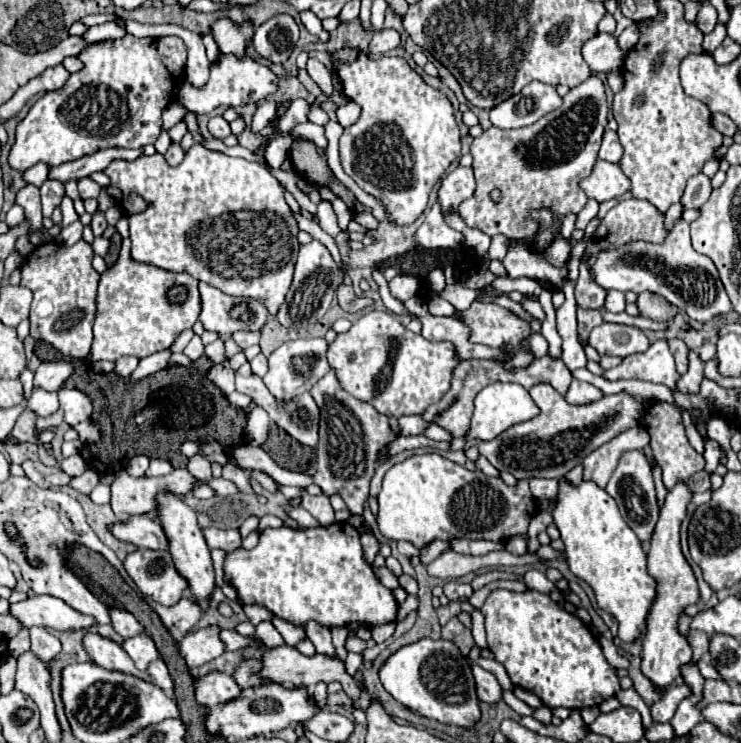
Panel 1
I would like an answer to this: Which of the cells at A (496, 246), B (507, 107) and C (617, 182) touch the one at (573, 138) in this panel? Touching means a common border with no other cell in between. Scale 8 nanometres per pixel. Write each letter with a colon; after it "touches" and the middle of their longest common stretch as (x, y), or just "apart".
A: touches (503, 234)
B: touches (532, 123)
C: touches (586, 177)

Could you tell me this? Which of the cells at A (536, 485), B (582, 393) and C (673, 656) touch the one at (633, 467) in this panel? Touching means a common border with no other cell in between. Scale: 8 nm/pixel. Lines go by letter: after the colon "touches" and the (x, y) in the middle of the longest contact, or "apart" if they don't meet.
A: apart
B: apart
C: touches (654, 527)

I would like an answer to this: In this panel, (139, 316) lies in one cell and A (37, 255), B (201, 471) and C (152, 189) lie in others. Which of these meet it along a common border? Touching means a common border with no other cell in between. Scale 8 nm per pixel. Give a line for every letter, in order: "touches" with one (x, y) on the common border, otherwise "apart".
A: touches (94, 314)
B: apart
C: touches (157, 265)

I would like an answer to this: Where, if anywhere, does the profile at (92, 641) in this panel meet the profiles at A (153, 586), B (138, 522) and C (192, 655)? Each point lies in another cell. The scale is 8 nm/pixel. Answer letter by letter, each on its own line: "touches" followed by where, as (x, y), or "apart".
A: apart
B: apart
C: apart

